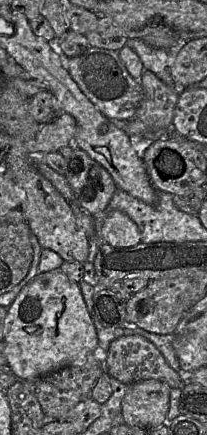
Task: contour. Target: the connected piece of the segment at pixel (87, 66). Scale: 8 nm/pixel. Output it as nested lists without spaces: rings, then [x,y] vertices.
[[[90,47],[83,55],[68,57],[67,61],[67,71],[71,78],[85,96],[109,120],[133,118],[144,96],[140,82],[128,73],[118,52]]]

